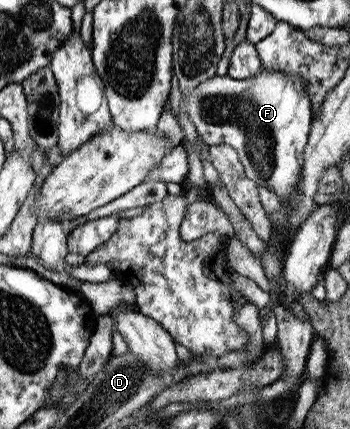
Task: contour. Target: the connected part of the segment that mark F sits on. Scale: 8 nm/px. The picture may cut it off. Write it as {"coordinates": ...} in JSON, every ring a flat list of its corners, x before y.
{"coordinates":[[265,70,245,80,235,80,229,75,215,75,200,82,192,91,181,90,180,108,186,110,189,120,202,140,209,145,229,144,239,156,245,176,255,182,257,187,269,187,281,203,299,207,299,180,303,169,304,148,308,143,312,125,311,100,307,94,307,85,301,78,293,78,278,70]]}

